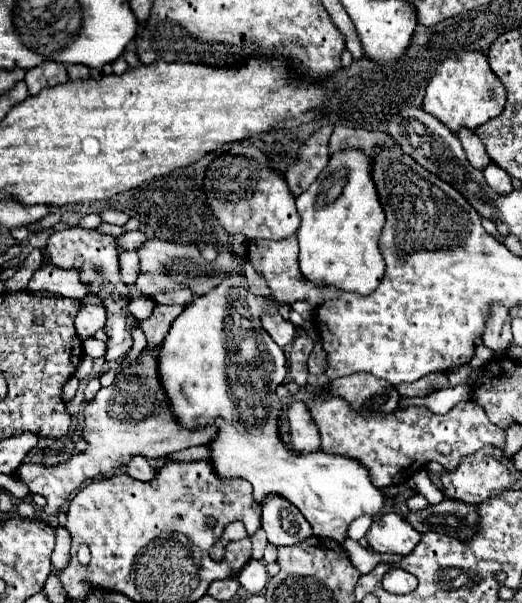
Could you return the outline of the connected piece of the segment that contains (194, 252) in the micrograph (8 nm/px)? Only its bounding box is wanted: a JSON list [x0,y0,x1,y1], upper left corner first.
[135,238,233,298]

